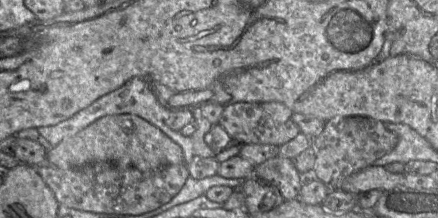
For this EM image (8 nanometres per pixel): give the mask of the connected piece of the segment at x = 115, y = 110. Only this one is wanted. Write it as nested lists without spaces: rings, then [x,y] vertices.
[[[134,77],[118,89],[98,98],[88,107],[80,110],[69,119],[64,120],[56,125],[41,126],[37,129],[39,133],[49,141],[53,148],[57,146],[63,139],[79,133],[81,130],[104,116],[134,114],[149,121],[160,130],[162,130],[177,144],[179,144],[184,152],[185,165],[188,166],[188,164],[196,157],[194,151],[194,143],[191,137],[184,136],[180,133],[180,131],[175,131],[167,125],[166,120],[172,112],[171,109],[172,108],[165,106],[158,100],[150,84],[145,79]]]

